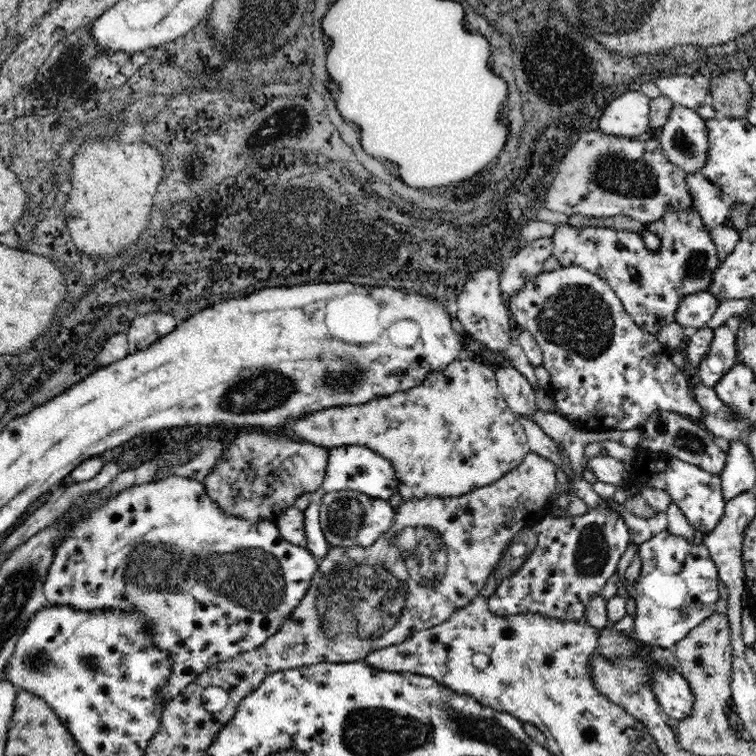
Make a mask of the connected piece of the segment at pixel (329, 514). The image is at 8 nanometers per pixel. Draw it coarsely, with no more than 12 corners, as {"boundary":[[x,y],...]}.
{"boundary":[[362,492],[324,494],[322,534],[330,546],[372,546],[396,508]]}

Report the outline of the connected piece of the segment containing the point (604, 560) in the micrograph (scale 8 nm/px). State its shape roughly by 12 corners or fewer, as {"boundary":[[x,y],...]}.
{"boundary":[[600,508],[542,516],[488,598],[502,618],[586,620],[632,538]]}

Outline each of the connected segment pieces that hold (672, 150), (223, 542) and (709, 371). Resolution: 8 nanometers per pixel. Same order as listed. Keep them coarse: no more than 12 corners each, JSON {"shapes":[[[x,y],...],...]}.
{"shapes":[[[674,106],[662,128],[666,158],[688,174],[706,162],[706,122]],[[188,476],[68,524],[44,594],[140,608],[170,702],[260,648],[318,564]],[[716,328],[706,358],[698,364],[696,382],[714,388],[738,364],[736,328]]]}

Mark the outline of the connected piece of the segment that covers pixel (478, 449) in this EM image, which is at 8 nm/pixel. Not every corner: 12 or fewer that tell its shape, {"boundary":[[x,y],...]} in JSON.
{"boundary":[[450,362],[406,394],[292,422],[364,446],[406,500],[462,496],[532,450],[496,372]]}

